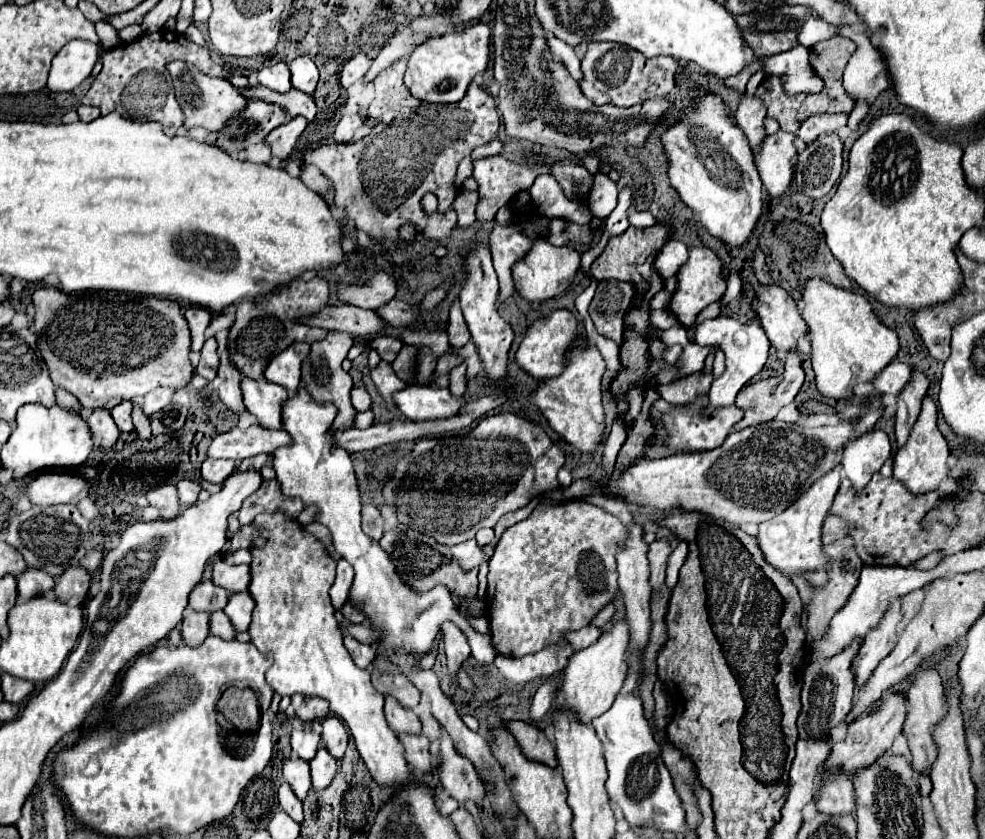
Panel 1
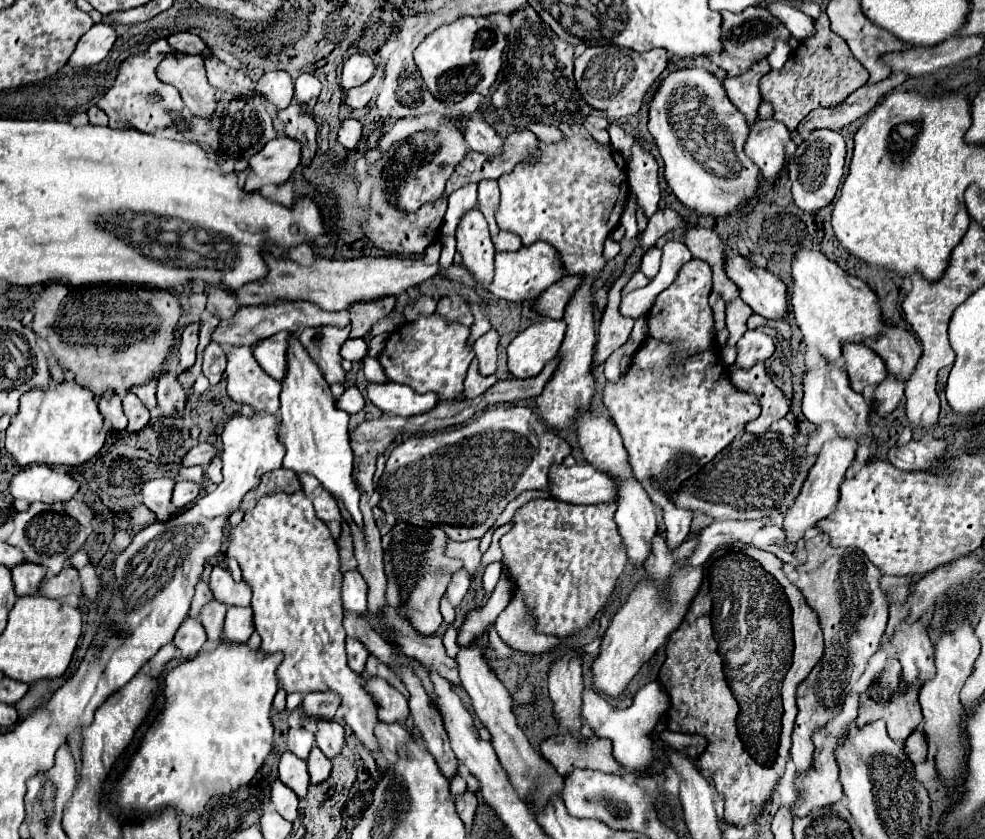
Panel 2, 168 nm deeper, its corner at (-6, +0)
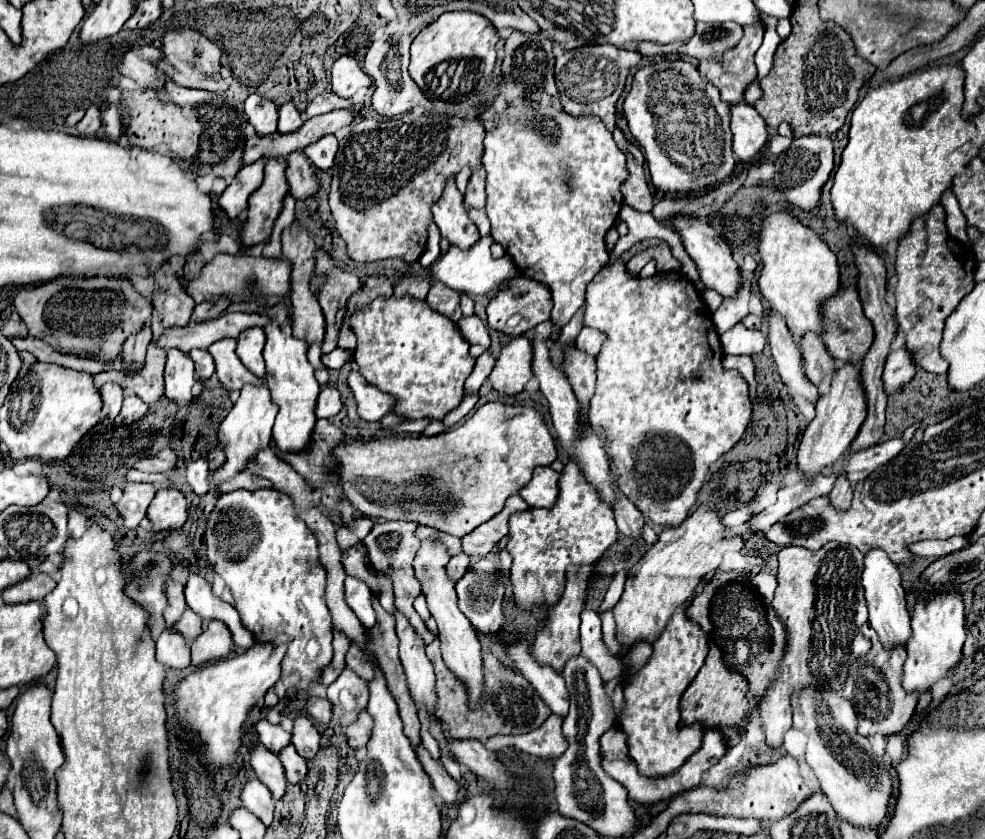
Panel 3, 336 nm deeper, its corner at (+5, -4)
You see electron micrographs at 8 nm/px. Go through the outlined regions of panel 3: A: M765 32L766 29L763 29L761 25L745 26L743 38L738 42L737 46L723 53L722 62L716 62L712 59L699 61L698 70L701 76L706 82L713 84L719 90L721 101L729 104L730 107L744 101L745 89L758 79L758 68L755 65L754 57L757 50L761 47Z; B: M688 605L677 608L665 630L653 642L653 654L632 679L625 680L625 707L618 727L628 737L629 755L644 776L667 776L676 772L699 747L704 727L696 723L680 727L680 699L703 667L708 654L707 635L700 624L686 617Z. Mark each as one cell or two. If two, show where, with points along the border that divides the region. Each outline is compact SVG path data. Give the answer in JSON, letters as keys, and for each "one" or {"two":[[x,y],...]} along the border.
{"A":"one","B":"one"}

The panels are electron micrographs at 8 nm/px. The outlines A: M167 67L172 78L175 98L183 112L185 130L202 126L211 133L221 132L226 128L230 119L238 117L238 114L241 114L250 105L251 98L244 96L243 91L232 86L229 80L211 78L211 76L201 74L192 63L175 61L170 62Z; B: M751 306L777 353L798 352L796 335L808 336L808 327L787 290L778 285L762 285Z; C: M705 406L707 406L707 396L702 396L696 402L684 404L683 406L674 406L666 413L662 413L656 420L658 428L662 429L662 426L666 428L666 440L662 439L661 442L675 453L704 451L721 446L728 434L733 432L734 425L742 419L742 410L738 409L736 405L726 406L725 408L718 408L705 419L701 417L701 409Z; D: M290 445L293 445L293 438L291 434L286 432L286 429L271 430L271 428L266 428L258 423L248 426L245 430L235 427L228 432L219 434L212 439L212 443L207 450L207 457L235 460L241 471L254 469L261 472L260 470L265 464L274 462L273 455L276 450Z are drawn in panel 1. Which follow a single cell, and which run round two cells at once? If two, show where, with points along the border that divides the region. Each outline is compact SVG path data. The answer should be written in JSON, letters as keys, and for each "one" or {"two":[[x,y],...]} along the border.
{"A":"one","B":"one","C":"one","D":{"two":[[272,455],[270,453],[258,453],[244,458],[238,464]]}}

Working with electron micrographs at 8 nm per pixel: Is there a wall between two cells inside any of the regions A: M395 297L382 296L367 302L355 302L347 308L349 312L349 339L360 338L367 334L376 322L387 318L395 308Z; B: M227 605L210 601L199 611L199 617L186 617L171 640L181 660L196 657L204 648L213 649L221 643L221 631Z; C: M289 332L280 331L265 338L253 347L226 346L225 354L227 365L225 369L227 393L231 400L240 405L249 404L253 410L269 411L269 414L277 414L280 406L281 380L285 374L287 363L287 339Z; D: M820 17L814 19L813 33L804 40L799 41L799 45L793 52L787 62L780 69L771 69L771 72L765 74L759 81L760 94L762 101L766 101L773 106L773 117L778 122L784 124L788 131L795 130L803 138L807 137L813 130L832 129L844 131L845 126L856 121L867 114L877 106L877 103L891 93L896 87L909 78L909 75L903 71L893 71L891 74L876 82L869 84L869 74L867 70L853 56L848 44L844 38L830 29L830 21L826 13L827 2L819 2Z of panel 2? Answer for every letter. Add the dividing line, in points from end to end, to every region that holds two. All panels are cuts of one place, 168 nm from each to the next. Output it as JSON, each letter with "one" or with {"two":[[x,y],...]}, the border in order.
{"A":"one","B":{"two":[[199,617],[198,619],[206,636],[205,647]]},"C":{"two":[[253,347],[252,355],[259,366],[266,373],[280,381]]},"D":{"two":[[867,83],[850,93],[838,105],[811,110],[797,124],[795,130]]}}

